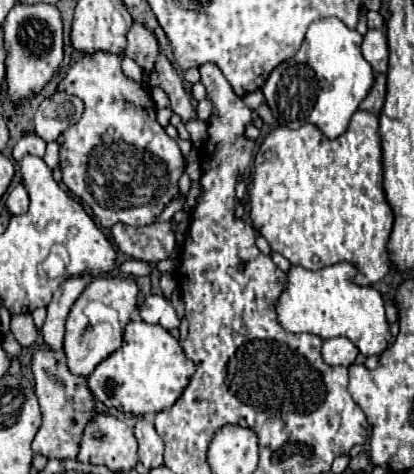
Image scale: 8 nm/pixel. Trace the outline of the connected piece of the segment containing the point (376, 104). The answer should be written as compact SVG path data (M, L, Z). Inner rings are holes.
M375 74L375 84L371 88L371 92L367 94L367 98L361 102L361 110L369 110L373 114L379 114L385 102L385 74Z

